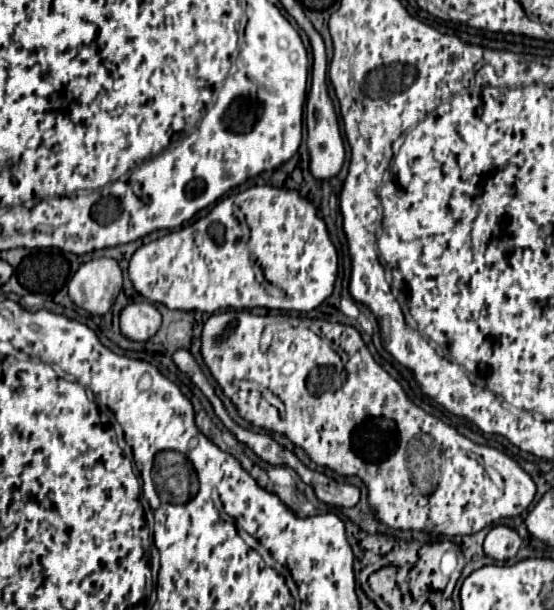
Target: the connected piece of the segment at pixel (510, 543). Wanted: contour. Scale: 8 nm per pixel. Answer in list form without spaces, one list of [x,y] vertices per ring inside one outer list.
[[[495,526],[487,534],[483,550],[485,550],[485,556],[499,560],[499,562],[505,562],[517,554],[521,544],[523,544],[523,540],[519,538],[519,534],[513,528]]]

